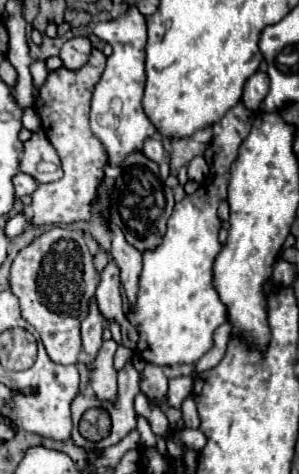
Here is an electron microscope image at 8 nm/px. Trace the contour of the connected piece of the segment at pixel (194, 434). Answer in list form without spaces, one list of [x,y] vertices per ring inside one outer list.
[[[189,427],[181,429],[179,439],[187,449],[193,449],[193,451],[201,451],[205,447],[205,443],[207,443],[207,437],[199,429],[189,429]]]

